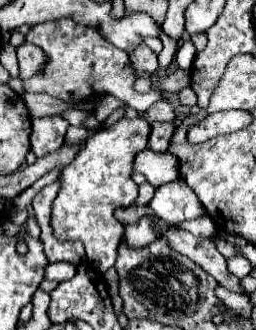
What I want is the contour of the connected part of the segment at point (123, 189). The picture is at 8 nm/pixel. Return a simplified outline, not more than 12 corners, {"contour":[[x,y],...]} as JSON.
{"contour":[[119,119],[59,177],[51,227],[105,273],[125,239],[149,121]]}

